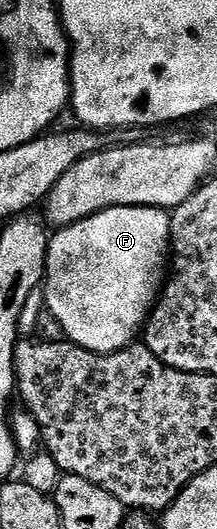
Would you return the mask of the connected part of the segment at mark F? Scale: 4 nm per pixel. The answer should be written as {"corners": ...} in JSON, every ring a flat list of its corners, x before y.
{"corners":[[112,207,106,211,95,213,83,221,73,223,70,227,62,227,50,238,49,252,45,262,45,305,48,314,53,314,55,322,61,326,61,331,70,343,77,343,83,349,94,351,100,355,110,355,116,351,130,346,142,334,143,328,149,322,149,316,153,314,161,292,167,282,167,268,171,263,171,240,169,238,169,221,171,215,164,207]]}

